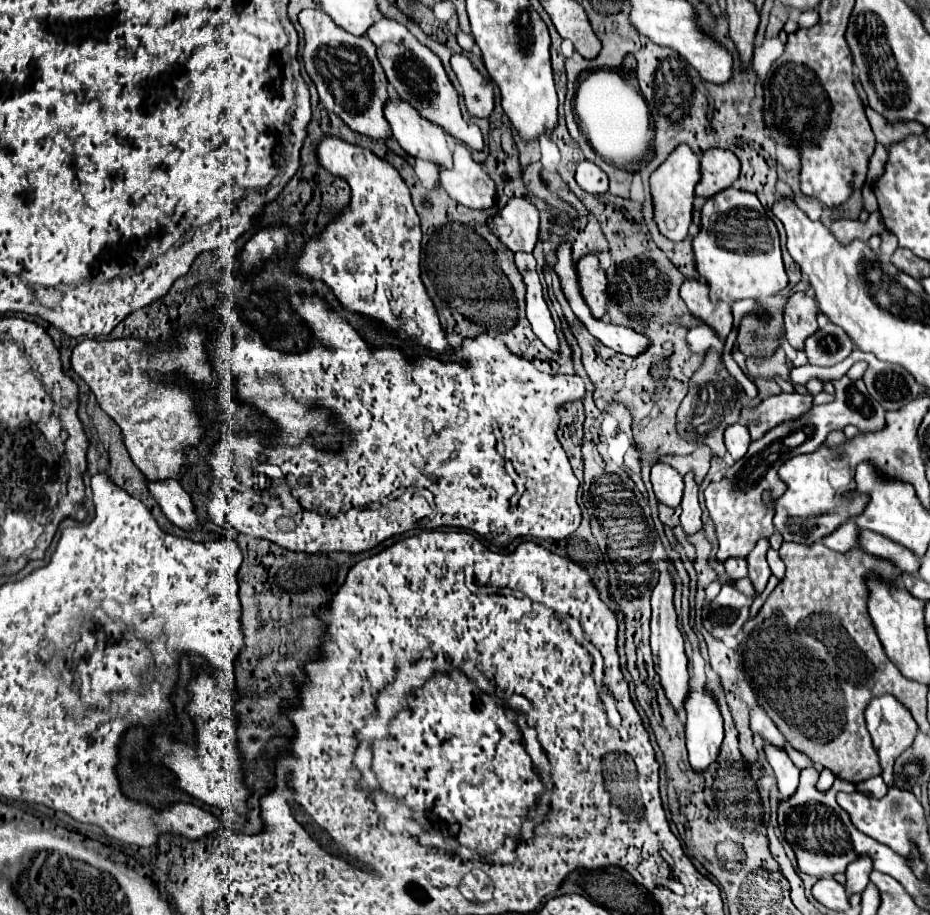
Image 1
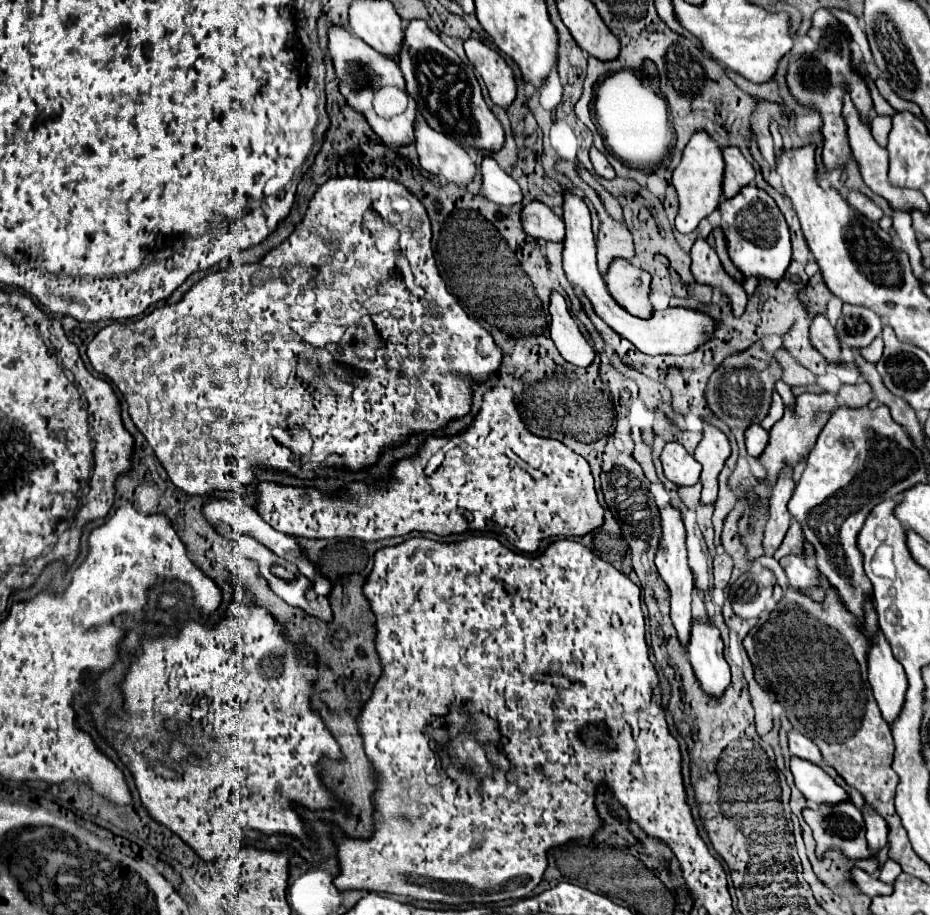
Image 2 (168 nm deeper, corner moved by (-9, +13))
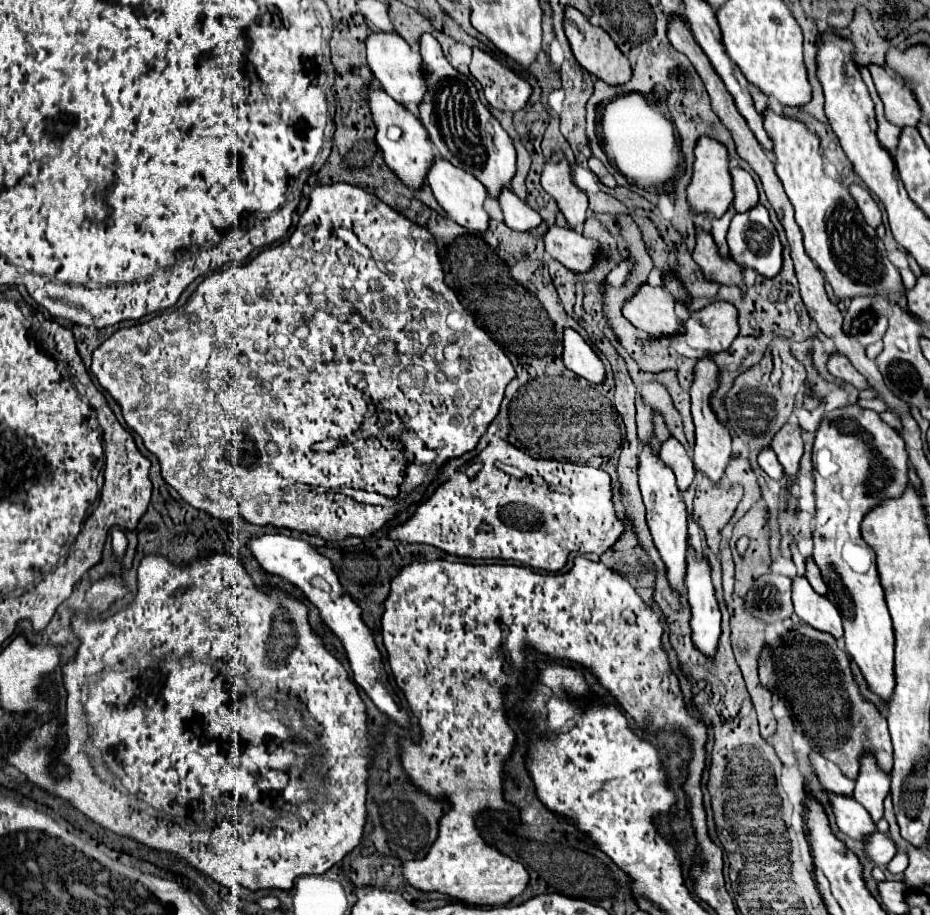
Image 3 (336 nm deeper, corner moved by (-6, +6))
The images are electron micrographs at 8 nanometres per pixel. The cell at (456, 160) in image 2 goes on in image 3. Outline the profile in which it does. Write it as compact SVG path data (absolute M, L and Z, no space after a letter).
M436 157L430 173L428 173L428 185L436 197L436 201L440 203L440 207L446 211L446 215L466 227L468 231L472 233L486 233L488 231L488 221L490 221L490 215L486 213L484 209L484 199L486 199L486 187L476 179L472 177L470 173L466 173L464 169L460 167L454 167L452 163L448 163L446 159L442 157Z

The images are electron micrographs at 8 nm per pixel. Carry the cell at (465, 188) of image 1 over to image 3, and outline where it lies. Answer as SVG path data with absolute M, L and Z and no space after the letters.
M508 189L500 195L500 209L504 213L504 223L514 231L532 231L542 223L542 217Z

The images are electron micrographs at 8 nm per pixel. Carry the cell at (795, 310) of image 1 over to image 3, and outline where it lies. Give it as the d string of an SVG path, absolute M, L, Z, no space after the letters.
M832 355L832 357L828 359L828 371L830 371L834 377L842 379L844 383L850 383L850 385L854 385L854 387L858 387L858 389L870 389L868 381L852 367L852 363L850 363L846 357Z

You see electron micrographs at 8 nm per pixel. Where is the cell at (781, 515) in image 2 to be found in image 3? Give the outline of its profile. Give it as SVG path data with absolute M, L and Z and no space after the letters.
M790 419L774 437L772 449L778 455L778 461L784 467L784 473L788 479L796 479L798 467L800 467L800 457L804 453L804 443L800 437L802 429L796 419Z

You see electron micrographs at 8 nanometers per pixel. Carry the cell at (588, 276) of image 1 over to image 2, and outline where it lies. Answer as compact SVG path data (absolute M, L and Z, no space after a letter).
M615 258L605 274L607 290L613 300L623 306L633 316L651 316L653 308L649 304L649 284L651 276L643 272L635 262Z

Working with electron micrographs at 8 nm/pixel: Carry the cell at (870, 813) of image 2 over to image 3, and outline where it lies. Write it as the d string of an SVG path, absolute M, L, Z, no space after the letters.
M864 749L860 757L860 773L856 779L854 799L872 815L874 823L882 817L882 801L890 793L890 775L880 769L870 749Z

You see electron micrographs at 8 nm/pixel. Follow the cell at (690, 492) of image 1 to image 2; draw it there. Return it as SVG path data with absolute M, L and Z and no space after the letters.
M705 424L703 428L703 440L695 448L695 460L703 466L701 472L701 504L713 504L717 500L717 476L723 468L723 462L727 460L731 448L727 436L717 430L715 426Z

